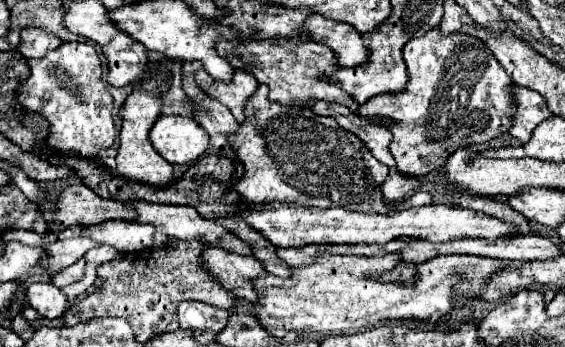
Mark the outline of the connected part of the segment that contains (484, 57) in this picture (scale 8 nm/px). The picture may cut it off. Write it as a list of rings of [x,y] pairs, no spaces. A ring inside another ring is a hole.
[[[438,27],[424,33],[424,37],[410,39],[408,45],[404,45],[404,61],[408,67],[408,85],[398,95],[376,95],[368,103],[360,107],[360,115],[384,115],[388,119],[394,119],[396,125],[392,127],[392,143],[390,151],[396,159],[396,165],[402,173],[408,175],[426,175],[434,169],[444,167],[448,155],[460,147],[468,145],[480,145],[490,143],[494,137],[500,137],[508,133],[512,127],[512,119],[516,113],[516,99],[514,99],[514,83],[508,79],[504,67],[500,67],[498,59],[480,43],[480,39],[472,35],[444,35]],[[468,81],[476,81],[476,85],[470,91],[468,97]]]

